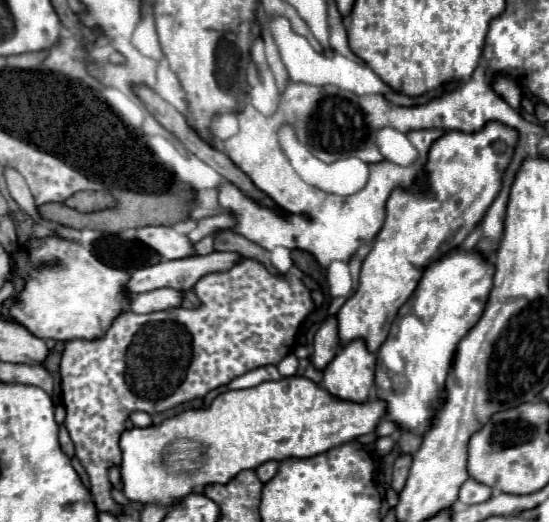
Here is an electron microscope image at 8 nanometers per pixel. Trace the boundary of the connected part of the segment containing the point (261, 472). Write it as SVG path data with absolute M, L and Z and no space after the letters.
M264 462L262 466L256 468L256 476L262 480L262 482L268 482L274 478L274 474L278 472L278 462Z

